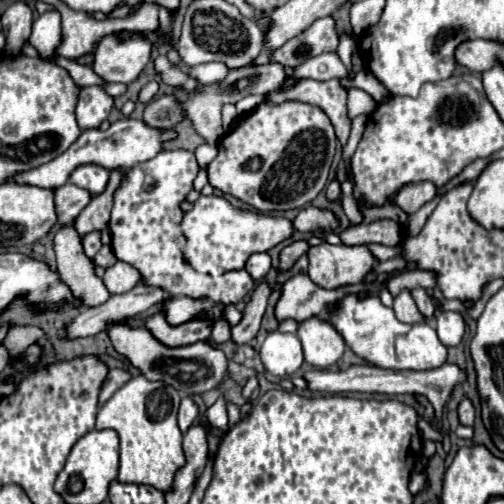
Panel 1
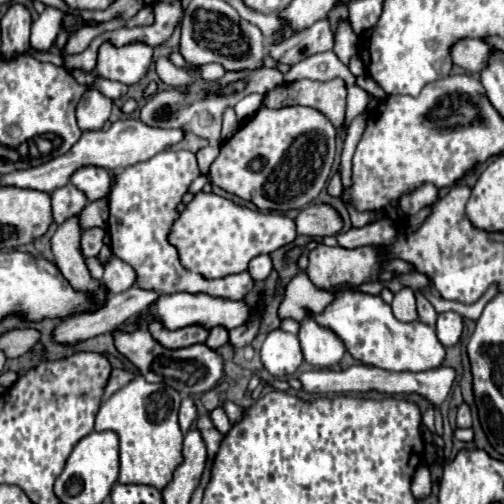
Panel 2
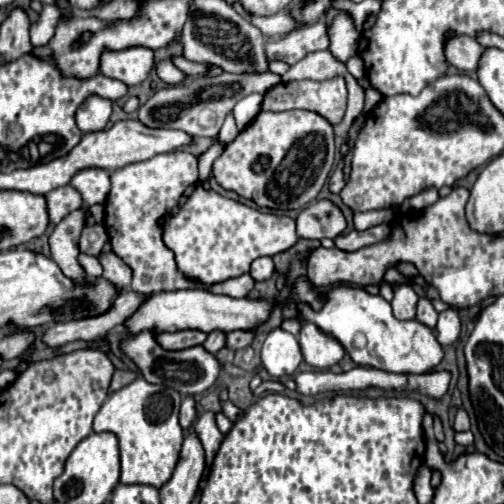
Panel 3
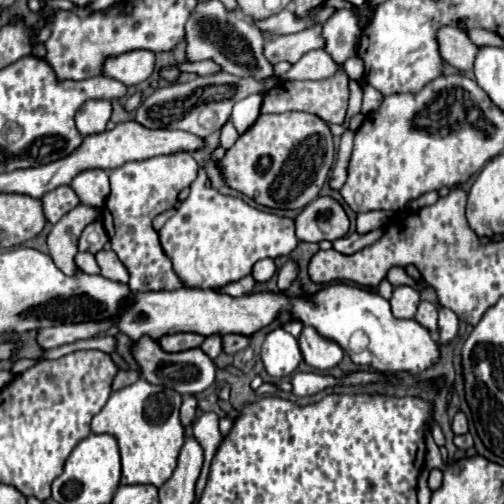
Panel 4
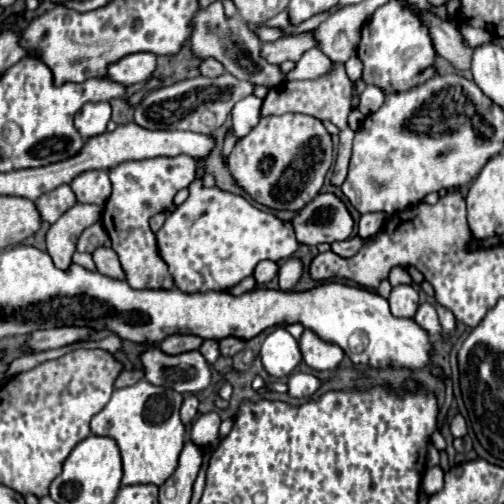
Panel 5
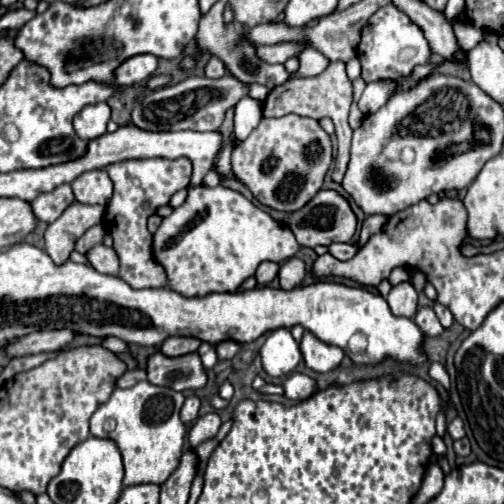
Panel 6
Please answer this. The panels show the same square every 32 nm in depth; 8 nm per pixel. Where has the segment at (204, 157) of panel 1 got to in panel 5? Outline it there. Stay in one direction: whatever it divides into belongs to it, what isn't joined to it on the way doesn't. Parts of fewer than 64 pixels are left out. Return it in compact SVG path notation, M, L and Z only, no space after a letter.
M202 180L192 182L188 190L188 200L174 208L156 232L156 246L174 280L174 288L186 294L208 290L226 292L246 276L252 276L258 262L278 262L298 250L292 224L258 210L244 196L206 188Z

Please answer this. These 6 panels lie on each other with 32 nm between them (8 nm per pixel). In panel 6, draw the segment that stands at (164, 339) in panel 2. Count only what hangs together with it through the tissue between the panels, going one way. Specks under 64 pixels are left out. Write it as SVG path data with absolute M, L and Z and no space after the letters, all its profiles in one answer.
M174 336L172 340L166 340L162 344L162 354L168 358L176 358L176 356L184 356L184 354L192 354L196 352L200 346L200 340L192 340L192 338L178 338Z

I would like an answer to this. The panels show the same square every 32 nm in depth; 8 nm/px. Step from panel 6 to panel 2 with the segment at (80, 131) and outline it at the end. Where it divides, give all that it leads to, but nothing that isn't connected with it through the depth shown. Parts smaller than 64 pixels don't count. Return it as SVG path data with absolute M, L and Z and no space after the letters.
M88 90L76 108L76 120L80 130L82 132L100 130L106 124L110 110L112 110L112 100L100 96L100 92L96 90Z

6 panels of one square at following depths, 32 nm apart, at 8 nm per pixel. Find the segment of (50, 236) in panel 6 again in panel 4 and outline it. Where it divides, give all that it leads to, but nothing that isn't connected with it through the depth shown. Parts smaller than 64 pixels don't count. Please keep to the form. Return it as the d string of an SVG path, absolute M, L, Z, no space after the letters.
M78 204L74 210L64 214L52 226L52 230L48 234L48 252L50 252L52 260L54 260L54 264L62 272L72 272L72 268L76 268L74 256L78 252L76 244L78 244L80 232L88 224L96 222L98 218L100 218L100 208Z

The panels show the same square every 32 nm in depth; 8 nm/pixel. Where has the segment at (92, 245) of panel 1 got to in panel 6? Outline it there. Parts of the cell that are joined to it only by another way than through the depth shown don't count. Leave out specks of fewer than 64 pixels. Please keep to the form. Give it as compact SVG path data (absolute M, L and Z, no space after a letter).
M98 224L96 228L90 228L80 240L76 240L74 250L84 254L84 252L88 252L88 248L92 248L92 244L102 244L102 240L104 240L104 228Z

